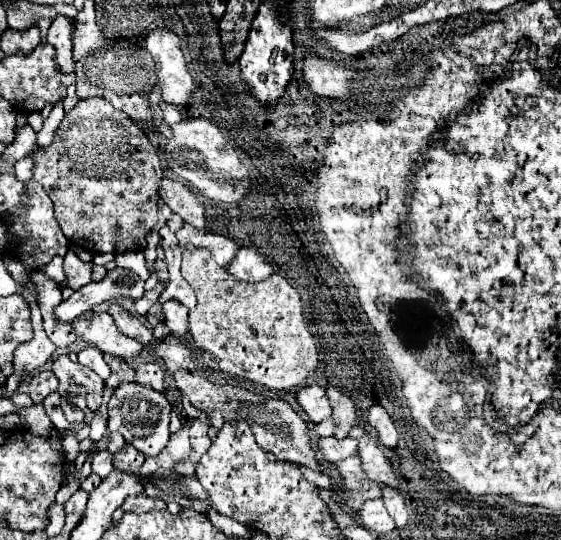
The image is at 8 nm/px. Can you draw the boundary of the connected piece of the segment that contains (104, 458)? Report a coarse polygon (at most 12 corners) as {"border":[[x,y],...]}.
{"border":[[97,451],[92,459],[92,472],[107,477],[113,471],[113,455]]}

